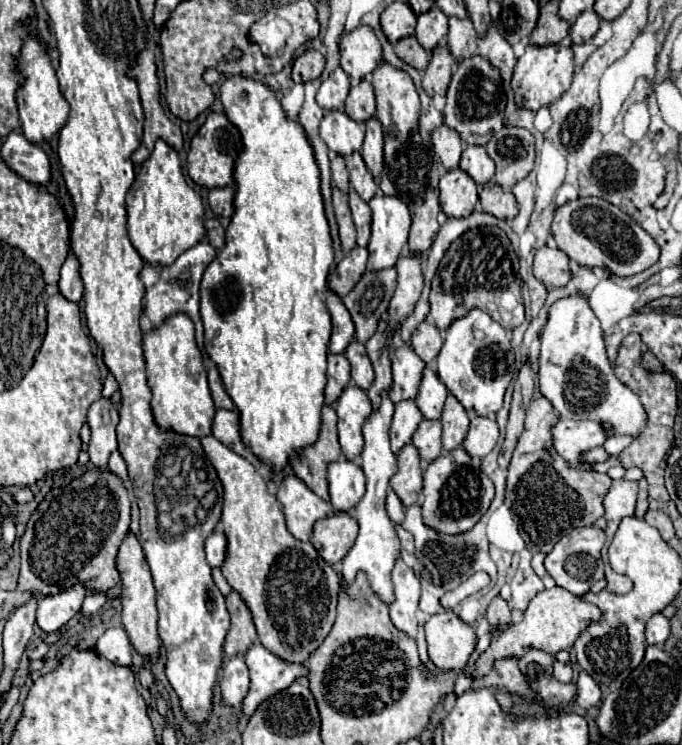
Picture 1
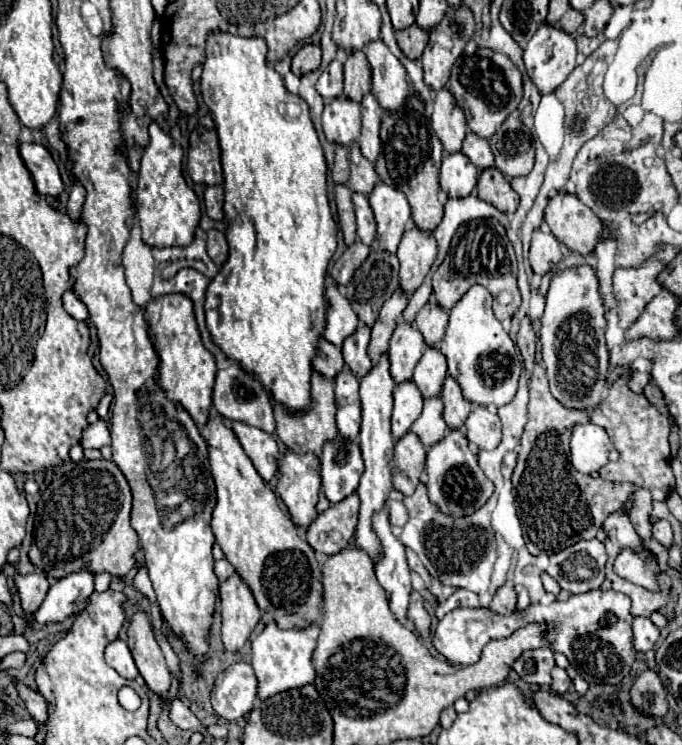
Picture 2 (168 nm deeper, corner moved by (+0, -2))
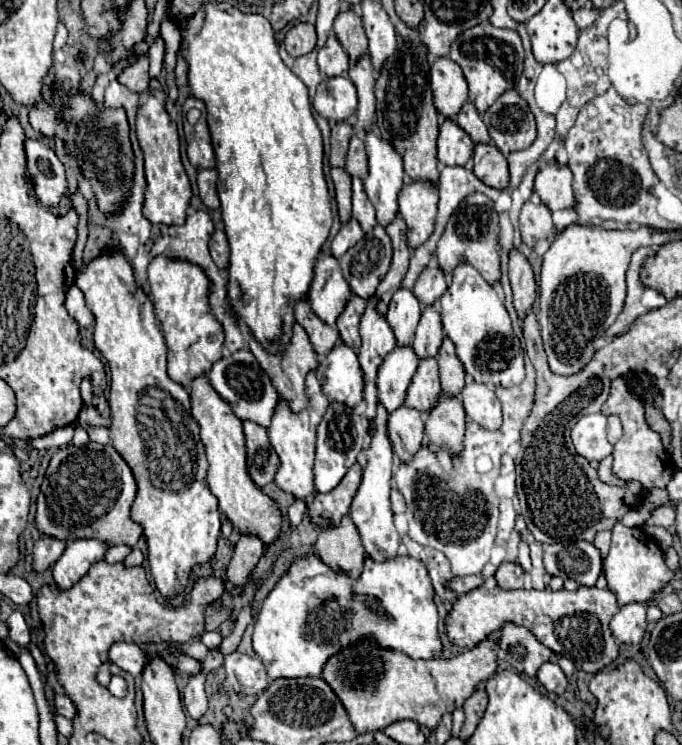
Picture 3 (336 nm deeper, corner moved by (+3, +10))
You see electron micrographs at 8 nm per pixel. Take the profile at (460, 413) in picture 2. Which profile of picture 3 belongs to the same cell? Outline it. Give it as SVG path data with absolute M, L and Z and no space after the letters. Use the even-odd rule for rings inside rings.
M444 336L444 342L438 352L438 366L440 366L440 380L442 390L446 394L458 394L464 388L464 366L460 364L460 358L456 356L456 348L452 348L452 340Z

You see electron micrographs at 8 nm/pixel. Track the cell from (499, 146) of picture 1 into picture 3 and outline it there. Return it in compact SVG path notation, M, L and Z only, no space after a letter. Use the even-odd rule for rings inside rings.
M514 88L504 92L488 112L484 112L484 124L488 126L492 142L504 156L528 148L536 138L534 114Z

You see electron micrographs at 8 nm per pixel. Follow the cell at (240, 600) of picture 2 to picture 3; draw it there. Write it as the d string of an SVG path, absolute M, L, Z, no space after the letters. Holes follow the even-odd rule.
M252 534L240 536L234 556L230 560L230 566L228 566L228 582L234 584L234 592L240 592L240 586L248 582L250 572L254 570L254 566L258 564L262 556L262 548L264 544L258 536L252 536Z

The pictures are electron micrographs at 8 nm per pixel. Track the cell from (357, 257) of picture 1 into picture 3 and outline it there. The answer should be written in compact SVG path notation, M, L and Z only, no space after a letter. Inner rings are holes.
M350 218L350 220L340 228L340 232L336 234L336 238L332 240L332 244L330 244L332 254L334 254L336 258L340 258L340 256L342 256L348 248L352 248L362 236L364 236L364 232L362 232L358 220L356 220L356 218Z

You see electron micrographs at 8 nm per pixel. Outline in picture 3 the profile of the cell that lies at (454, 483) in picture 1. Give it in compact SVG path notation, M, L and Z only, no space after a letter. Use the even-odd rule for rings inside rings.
M442 392L436 404L426 414L424 424L426 424L426 434L430 444L434 444L438 450L448 452L450 456L460 452L466 420L458 396Z

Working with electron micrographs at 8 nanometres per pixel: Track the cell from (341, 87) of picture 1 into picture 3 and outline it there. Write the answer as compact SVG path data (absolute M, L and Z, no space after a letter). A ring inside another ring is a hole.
M330 34L324 48L318 50L318 66L320 66L320 72L326 76L340 76L348 70L350 66L348 54L344 52L342 44L334 34Z

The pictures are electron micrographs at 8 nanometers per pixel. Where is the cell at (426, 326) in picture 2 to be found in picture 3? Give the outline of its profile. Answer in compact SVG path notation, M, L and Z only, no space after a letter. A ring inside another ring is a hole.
M428 264L420 272L414 284L414 294L418 296L422 306L430 306L438 302L438 298L446 292L446 288L448 288L448 282L446 282L446 274L442 272L442 268L438 264Z

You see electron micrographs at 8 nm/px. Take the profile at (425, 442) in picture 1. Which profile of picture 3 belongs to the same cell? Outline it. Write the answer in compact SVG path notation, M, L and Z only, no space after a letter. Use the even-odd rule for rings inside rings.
M424 358L418 364L412 384L408 386L404 406L416 408L426 414L436 404L440 392L442 388L440 388L440 378L438 378L438 362L436 358Z

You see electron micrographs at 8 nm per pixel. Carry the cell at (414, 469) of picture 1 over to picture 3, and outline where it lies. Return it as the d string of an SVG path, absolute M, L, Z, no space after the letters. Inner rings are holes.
M408 406L396 408L388 418L388 436L398 460L408 462L418 452L424 440L424 418Z

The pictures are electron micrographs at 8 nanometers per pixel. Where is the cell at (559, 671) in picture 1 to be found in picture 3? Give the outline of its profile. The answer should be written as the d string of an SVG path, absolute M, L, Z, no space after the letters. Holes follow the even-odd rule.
M546 662L540 672L538 672L538 682L548 690L548 692L554 692L554 694L564 694L566 686L568 686L568 680L564 676L564 672L560 670L558 664L552 664L552 662Z

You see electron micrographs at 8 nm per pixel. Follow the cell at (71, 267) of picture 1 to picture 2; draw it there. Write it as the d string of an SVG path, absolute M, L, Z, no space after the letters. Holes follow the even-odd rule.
M67 290L65 294L63 294L63 308L73 316L73 318L77 318L77 320L87 320L87 308L85 308L85 304L79 300L79 296L75 296L75 292L71 292L71 290Z

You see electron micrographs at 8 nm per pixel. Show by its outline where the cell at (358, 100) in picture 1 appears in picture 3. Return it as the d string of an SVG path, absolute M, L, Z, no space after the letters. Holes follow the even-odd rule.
M354 8L340 10L334 20L334 32L350 56L350 62L356 62L368 50L368 38L362 26L362 18Z

